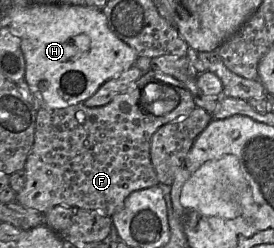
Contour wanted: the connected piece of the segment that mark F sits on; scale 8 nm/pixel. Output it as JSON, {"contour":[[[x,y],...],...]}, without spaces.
{"contour":[[[152,70],[104,106],[87,107],[78,103],[60,109],[40,108],[36,112],[33,146],[24,167],[25,186],[17,193],[16,202],[41,213],[55,206],[74,206],[111,217],[124,207],[125,199],[132,192],[159,184],[150,158],[151,138],[162,125],[188,116],[195,108],[183,82]]]}

